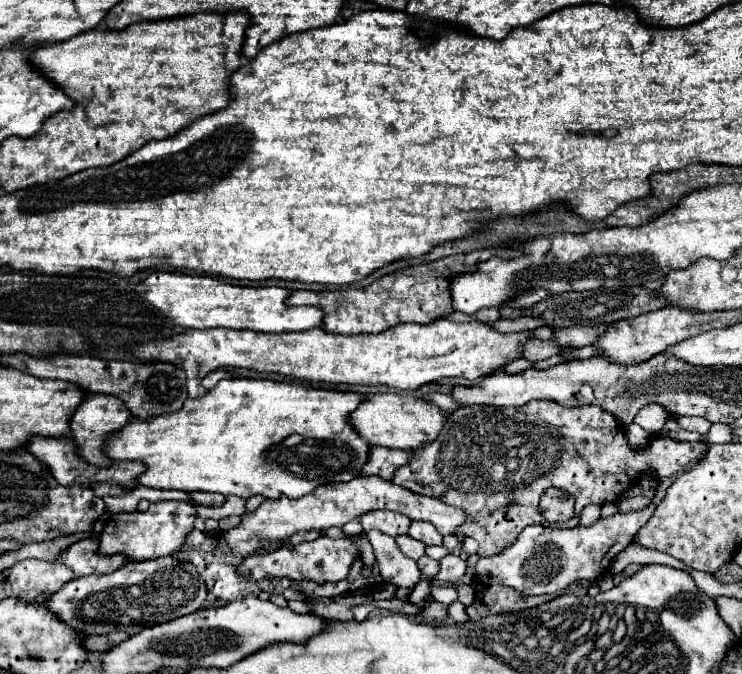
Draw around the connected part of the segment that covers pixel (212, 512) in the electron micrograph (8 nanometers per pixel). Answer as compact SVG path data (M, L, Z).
M229 496L227 502L219 508L205 508L205 510L197 510L197 514L201 518L215 518L215 520L221 520L221 518L227 518L231 514L237 514L237 516L243 516L245 514L245 500L243 498L237 498L237 496Z

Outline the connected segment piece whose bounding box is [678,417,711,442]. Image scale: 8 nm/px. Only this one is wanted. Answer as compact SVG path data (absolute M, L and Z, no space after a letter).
M681 417L678 419L679 425L688 431L697 431L703 436L702 442L705 442L711 423L702 417Z

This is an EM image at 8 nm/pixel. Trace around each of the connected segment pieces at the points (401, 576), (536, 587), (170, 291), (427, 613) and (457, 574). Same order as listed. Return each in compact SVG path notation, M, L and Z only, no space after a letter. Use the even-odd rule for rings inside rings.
M369 530L367 532L369 542L373 544L375 550L375 558L377 558L377 570L381 576L385 576L383 580L395 586L405 586L405 588L413 588L419 582L419 568L415 564L415 560L407 558L395 538L381 534L377 530Z
M655 504L641 508L641 512L613 514L599 518L591 526L575 526L569 530L553 530L545 526L527 526L517 542L497 556L485 556L477 562L475 578L483 584L503 584L511 586L523 594L553 594L565 590L575 580L597 580L601 574L609 572L615 556L625 550L633 536L645 522L653 516Z
M155 272L143 284L137 286L137 292L151 302L163 316L181 324L185 328L235 328L235 330L255 330L255 332L301 332L323 324L325 314L315 306L289 306L285 298L291 294L287 288L253 288L253 286L239 286L227 284L223 280L211 276L189 276L189 274L175 274L175 272Z
M433 600L433 602L425 604L423 612L417 618L423 620L423 622L431 622L431 624L443 624L445 618L447 618L447 608L443 604L439 604L439 602Z
M447 554L443 560L441 560L441 572L437 574L437 580L441 582L457 582L465 572L467 572L469 564L467 560L463 560L461 556L455 556L455 554Z

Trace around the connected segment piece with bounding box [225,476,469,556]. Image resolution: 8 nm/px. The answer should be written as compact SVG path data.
M359 476L351 482L341 484L323 484L315 488L311 494L305 494L297 500L281 498L281 500L265 500L255 512L245 514L241 518L241 524L233 530L225 532L225 540L229 542L231 550L243 556L251 556L263 540L283 540L289 538L301 530L327 530L329 526L343 526L353 518L359 518L373 510L393 510L409 516L411 520L425 520L431 522L439 534L455 534L455 530L469 520L467 512L461 512L461 508L453 508L437 498L419 496L415 492L409 492L389 480L381 480L377 476Z

